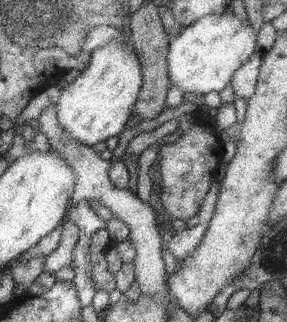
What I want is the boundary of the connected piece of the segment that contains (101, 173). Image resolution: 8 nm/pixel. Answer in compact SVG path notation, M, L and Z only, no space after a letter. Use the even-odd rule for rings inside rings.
M50 104L45 107L38 116L39 132L45 135L47 143L55 149L61 159L73 169L75 173L75 186L73 186L73 195L70 203L76 204L78 201L99 201L101 205L105 205L107 209L111 209L111 215L114 218L123 221L129 229L128 237L126 238L133 249L135 250L132 265L134 268L134 281L139 286L139 291L142 295L153 300L163 300L168 293L168 274L165 272L161 251L164 246L161 243L162 235L159 234L157 228L157 219L161 217L156 213L154 208L148 202L143 202L137 194L133 194L127 187L117 188L108 178L108 169L111 160L103 160L98 156L92 148L87 145L81 145L79 141L69 137L67 131L63 131L57 123L57 107Z

